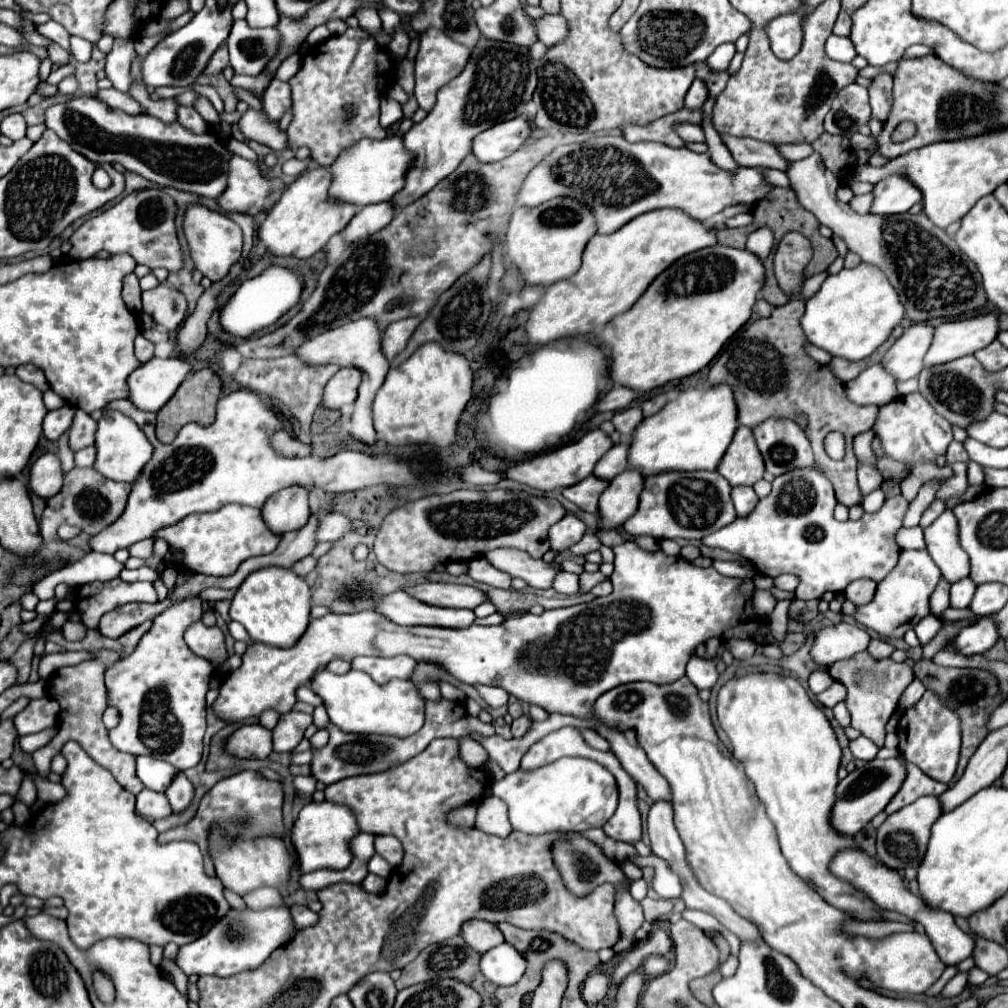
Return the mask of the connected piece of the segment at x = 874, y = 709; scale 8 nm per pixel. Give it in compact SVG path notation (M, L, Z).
M866 650L858 652L858 656L852 656L850 660L838 660L830 664L828 674L846 686L846 706L852 716L852 728L860 730L866 738L870 738L878 748L884 746L884 734L886 734L886 722L896 710L896 702L906 690L906 686L914 680L914 672L904 662L894 662L892 658L886 660L874 660Z

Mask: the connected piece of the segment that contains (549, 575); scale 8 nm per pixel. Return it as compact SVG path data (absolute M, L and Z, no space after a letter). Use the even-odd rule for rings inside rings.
M496 548L482 554L494 568L522 578L532 588L550 588L552 580L558 572L558 564L546 564L544 560L532 558L528 552L516 548Z

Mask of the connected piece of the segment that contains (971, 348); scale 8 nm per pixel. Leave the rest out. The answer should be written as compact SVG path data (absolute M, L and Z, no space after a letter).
M982 314L964 320L942 322L936 328L934 342L924 358L924 366L946 364L950 360L974 354L980 348L986 348L998 336L998 314Z

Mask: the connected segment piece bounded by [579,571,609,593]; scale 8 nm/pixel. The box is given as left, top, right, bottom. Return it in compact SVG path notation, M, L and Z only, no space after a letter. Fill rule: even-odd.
M584 571L579 576L580 591L581 593L588 593L590 590L604 580L609 580L608 577L604 576L600 571L589 573Z

